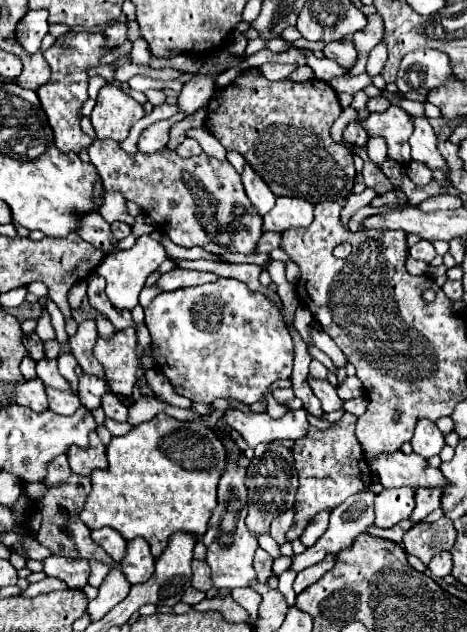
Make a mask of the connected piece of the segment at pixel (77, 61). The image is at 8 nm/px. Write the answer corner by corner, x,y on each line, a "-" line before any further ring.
66,32
56,38
56,44
44,52
48,66
52,68
50,80
36,90
42,110
48,116
48,122
54,130
54,144
64,152
80,152
88,148
92,138
88,138
80,128
80,110
82,104
88,100
88,68
100,66
100,58
116,48
106,46
106,36
102,32

